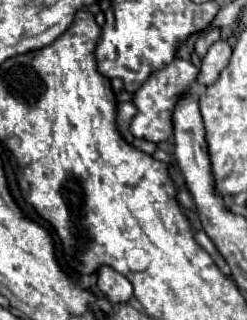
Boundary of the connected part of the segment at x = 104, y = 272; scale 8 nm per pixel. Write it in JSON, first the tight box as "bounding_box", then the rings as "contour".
{"bounding_box":[97,266,133,304],"contour":[[[103,266],[99,270],[99,282],[97,284],[99,284],[99,290],[103,292],[103,296],[109,302],[127,304],[133,298],[133,286],[131,286],[131,282],[125,276],[121,276],[119,272],[115,272],[113,268]]]}

